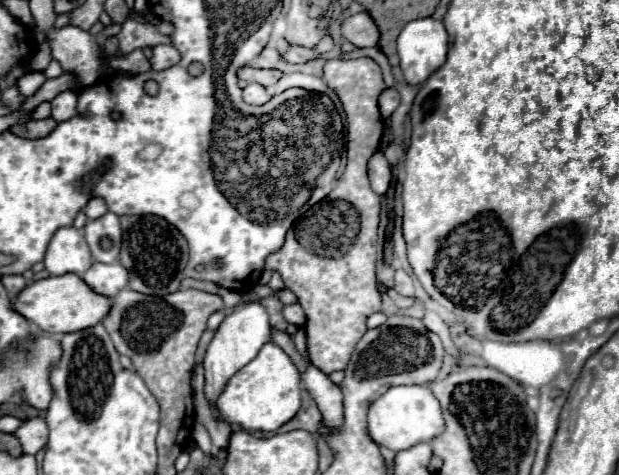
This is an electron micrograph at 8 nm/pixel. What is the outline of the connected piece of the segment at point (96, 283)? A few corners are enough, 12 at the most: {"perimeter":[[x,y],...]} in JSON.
{"perimeter":[[94,264],[82,280],[98,294],[114,298],[128,286],[128,270]]}

